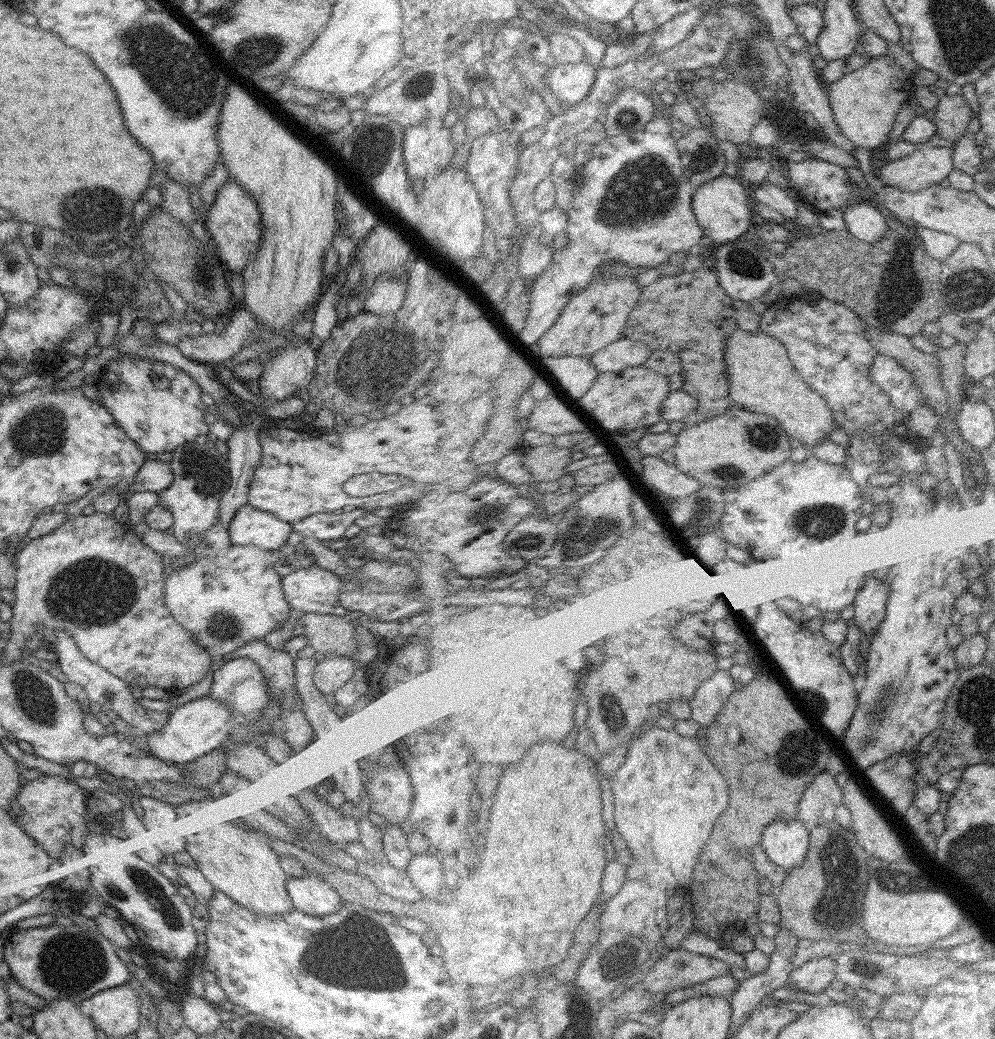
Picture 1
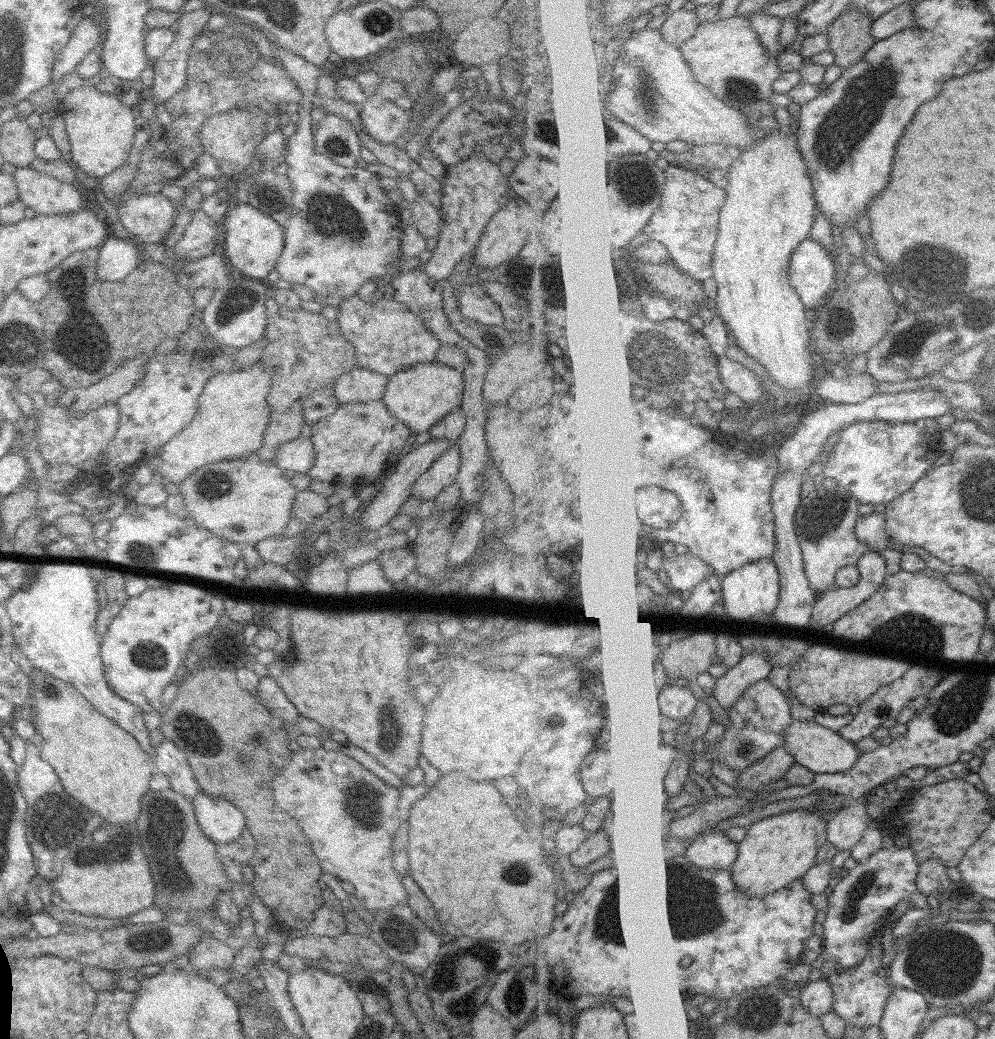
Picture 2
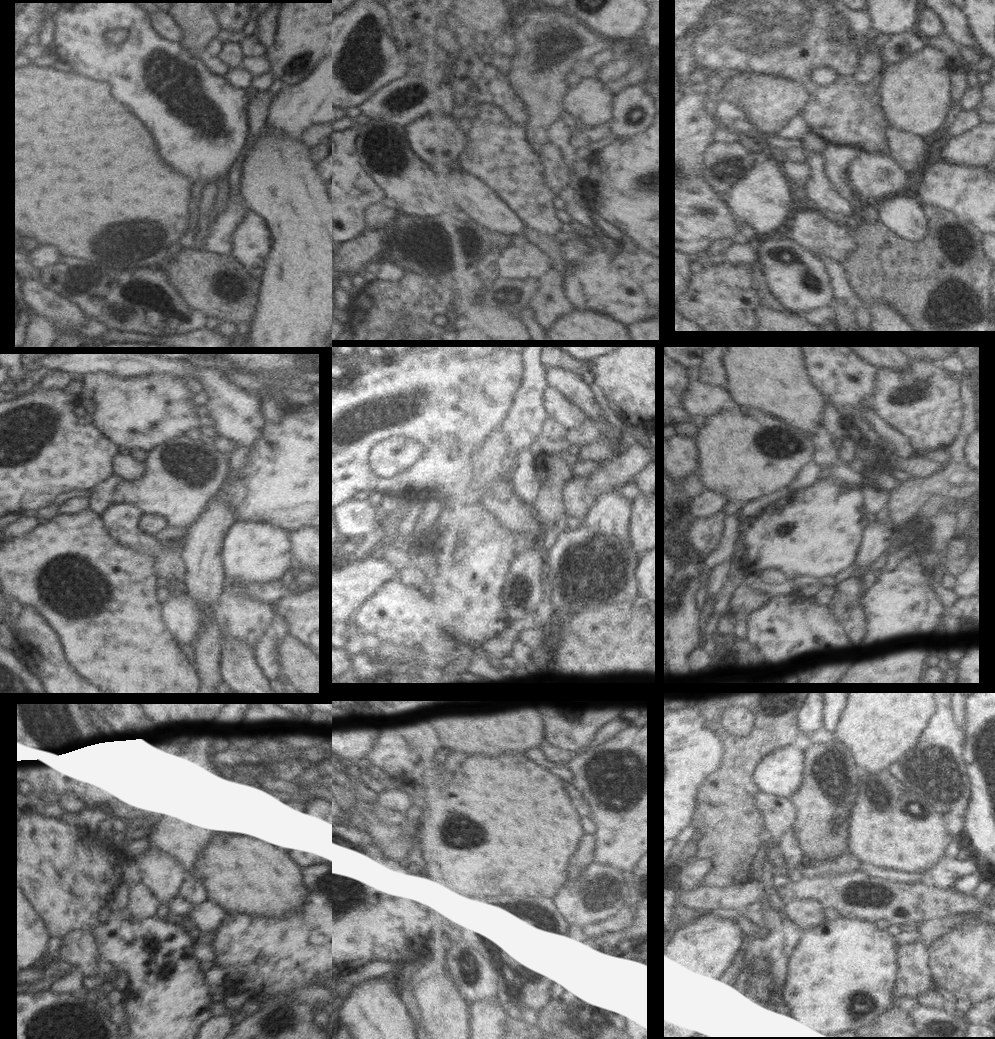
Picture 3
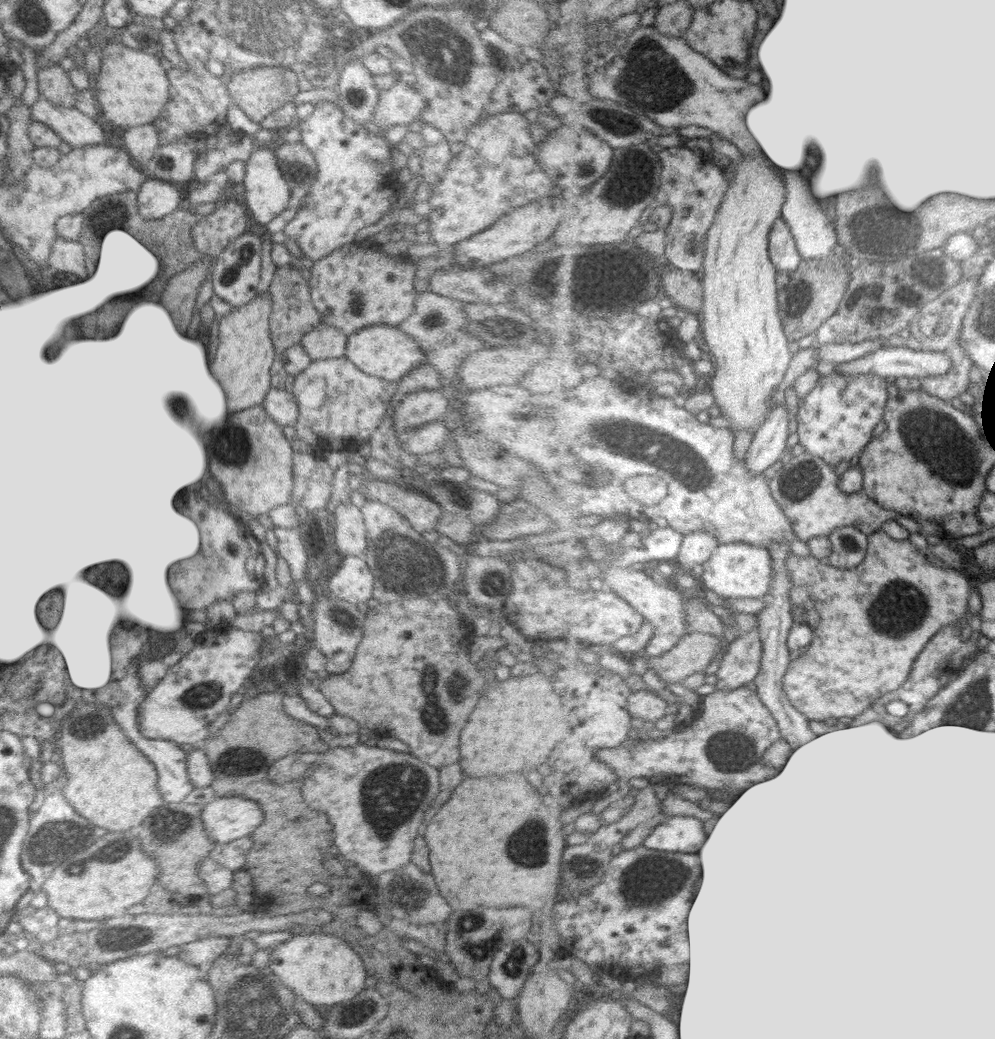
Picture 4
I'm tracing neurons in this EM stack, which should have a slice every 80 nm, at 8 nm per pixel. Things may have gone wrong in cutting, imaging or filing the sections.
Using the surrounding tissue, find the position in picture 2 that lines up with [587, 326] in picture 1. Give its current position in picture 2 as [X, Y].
[395, 346]

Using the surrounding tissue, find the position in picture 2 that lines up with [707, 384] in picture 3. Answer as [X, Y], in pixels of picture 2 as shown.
[289, 436]

